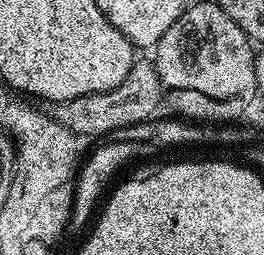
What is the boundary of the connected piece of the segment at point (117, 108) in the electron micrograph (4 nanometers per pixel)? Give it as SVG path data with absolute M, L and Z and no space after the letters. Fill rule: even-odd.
M136 60L133 61L130 72L126 72L126 80L122 80L118 88L97 94L74 96L74 100L41 101L38 108L46 116L58 120L58 124L76 135L77 139L104 140L115 135L112 134L115 130L124 130L127 126L136 126L139 122L146 121L159 108L160 94L162 95L162 87L155 65L151 61Z

